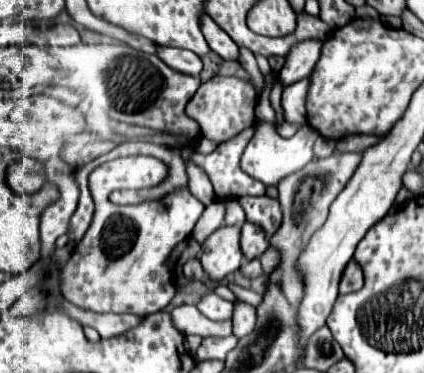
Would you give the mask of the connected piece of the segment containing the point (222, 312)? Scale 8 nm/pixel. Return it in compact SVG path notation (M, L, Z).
M208 292L198 302L198 310L210 320L230 320L232 318L232 302L220 298L216 292Z

